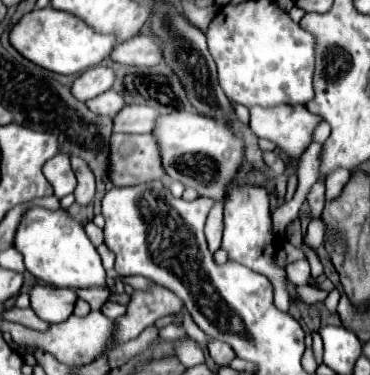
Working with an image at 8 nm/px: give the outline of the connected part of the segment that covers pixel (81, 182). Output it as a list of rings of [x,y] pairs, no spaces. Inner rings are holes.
[[[73,155],[71,165],[73,165],[75,177],[77,177],[77,189],[75,189],[73,195],[75,195],[79,205],[87,205],[95,195],[95,177],[93,177],[89,165],[81,157]]]

